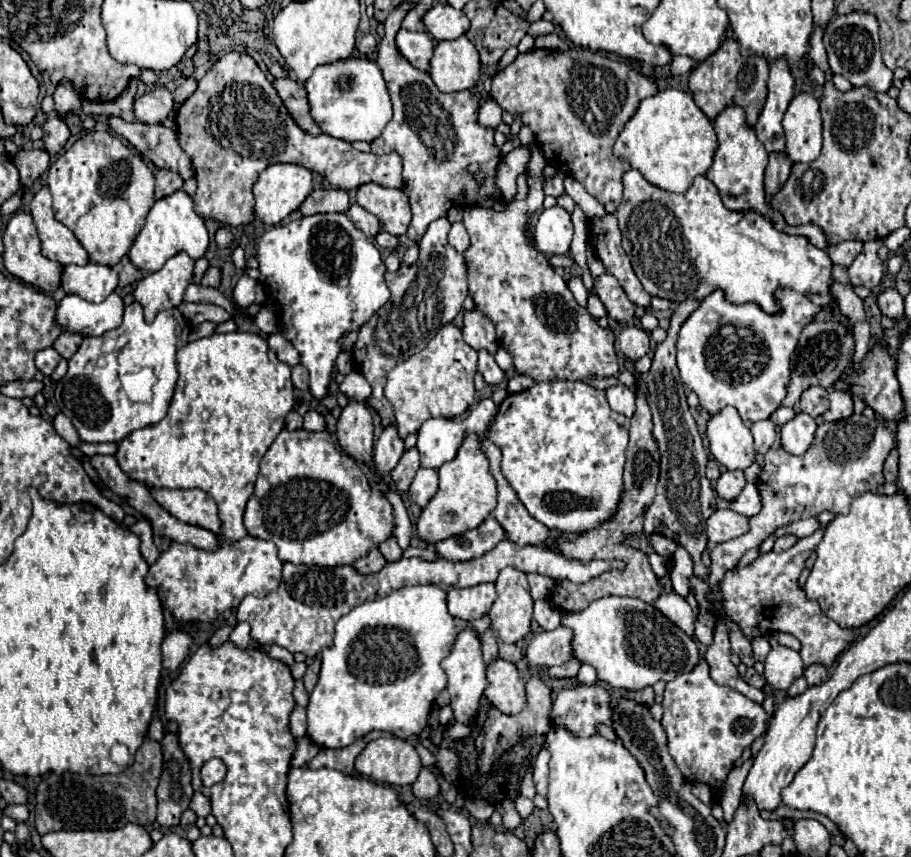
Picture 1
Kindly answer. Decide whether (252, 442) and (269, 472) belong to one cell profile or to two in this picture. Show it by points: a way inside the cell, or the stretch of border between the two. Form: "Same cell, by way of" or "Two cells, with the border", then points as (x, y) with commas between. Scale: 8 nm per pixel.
Two cells, with the border (248, 535), (248, 531), (243, 523), (243, 515), (258, 479), (260, 462), (268, 448), (272, 445), (272, 442), (278, 437), (278, 434), (285, 429)

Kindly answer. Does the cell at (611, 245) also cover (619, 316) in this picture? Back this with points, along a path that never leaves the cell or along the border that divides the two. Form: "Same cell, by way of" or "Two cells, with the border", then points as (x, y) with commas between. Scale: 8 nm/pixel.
Two cells, with the border (607, 273), (618, 279), (628, 300), (637, 307)

